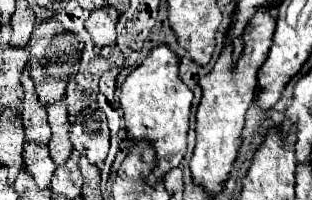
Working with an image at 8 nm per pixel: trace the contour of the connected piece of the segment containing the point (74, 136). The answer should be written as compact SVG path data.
M100 110L72 122L70 142L72 148L86 156L92 164L104 162L110 148L110 130L106 124L106 114Z

